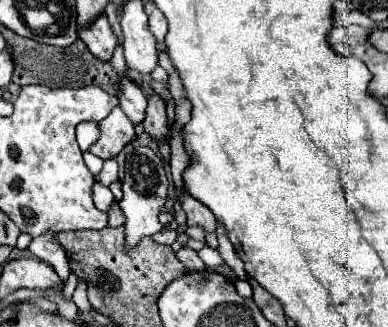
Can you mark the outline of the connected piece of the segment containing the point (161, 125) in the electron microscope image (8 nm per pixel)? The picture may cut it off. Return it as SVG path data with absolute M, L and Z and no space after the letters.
M139 82L139 86L143 88L143 94L147 96L147 112L145 112L145 120L143 120L143 126L145 126L145 132L149 132L153 138L157 140L163 140L163 138L171 138L171 130L167 128L167 112L165 112L165 102L155 96L153 88L145 82Z

